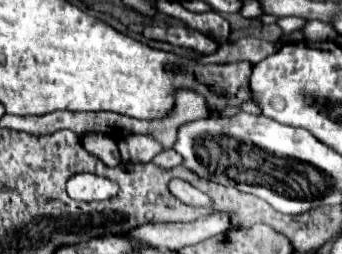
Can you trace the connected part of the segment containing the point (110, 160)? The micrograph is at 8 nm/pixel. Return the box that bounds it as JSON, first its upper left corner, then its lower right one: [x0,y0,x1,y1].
[84,132,120,168]

